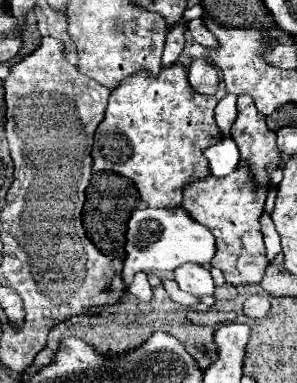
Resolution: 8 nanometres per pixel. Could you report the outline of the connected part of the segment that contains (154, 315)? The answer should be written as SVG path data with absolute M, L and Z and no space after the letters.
M164 285L154 287L152 291L154 291L154 297L152 297L150 303L142 303L134 295L126 293L124 299L120 299L120 303L116 303L114 307L106 307L104 311L92 313L92 315L88 315L88 313L74 315L74 319L56 325L48 335L48 343L46 343L44 351L40 351L40 355L36 355L32 367L44 367L52 361L52 355L54 355L52 351L56 351L60 347L60 337L62 335L76 335L76 337L84 339L86 343L96 345L104 353L108 353L108 351L110 353L122 353L122 351L128 351L128 349L134 349L134 347L142 345L152 331L166 331L166 333L174 335L186 347L188 353L198 353L198 347L206 347L210 351L212 343L214 343L212 333L216 331L216 327L202 327L202 325L190 323L186 319L184 307L174 303L168 297Z

